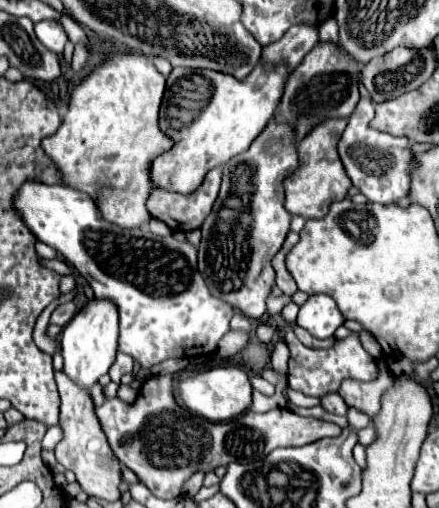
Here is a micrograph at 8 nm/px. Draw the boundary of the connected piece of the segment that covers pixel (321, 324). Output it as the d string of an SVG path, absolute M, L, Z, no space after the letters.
M311 295L299 309L297 325L307 329L317 339L327 339L343 325L343 315L339 313L335 301L329 295Z

